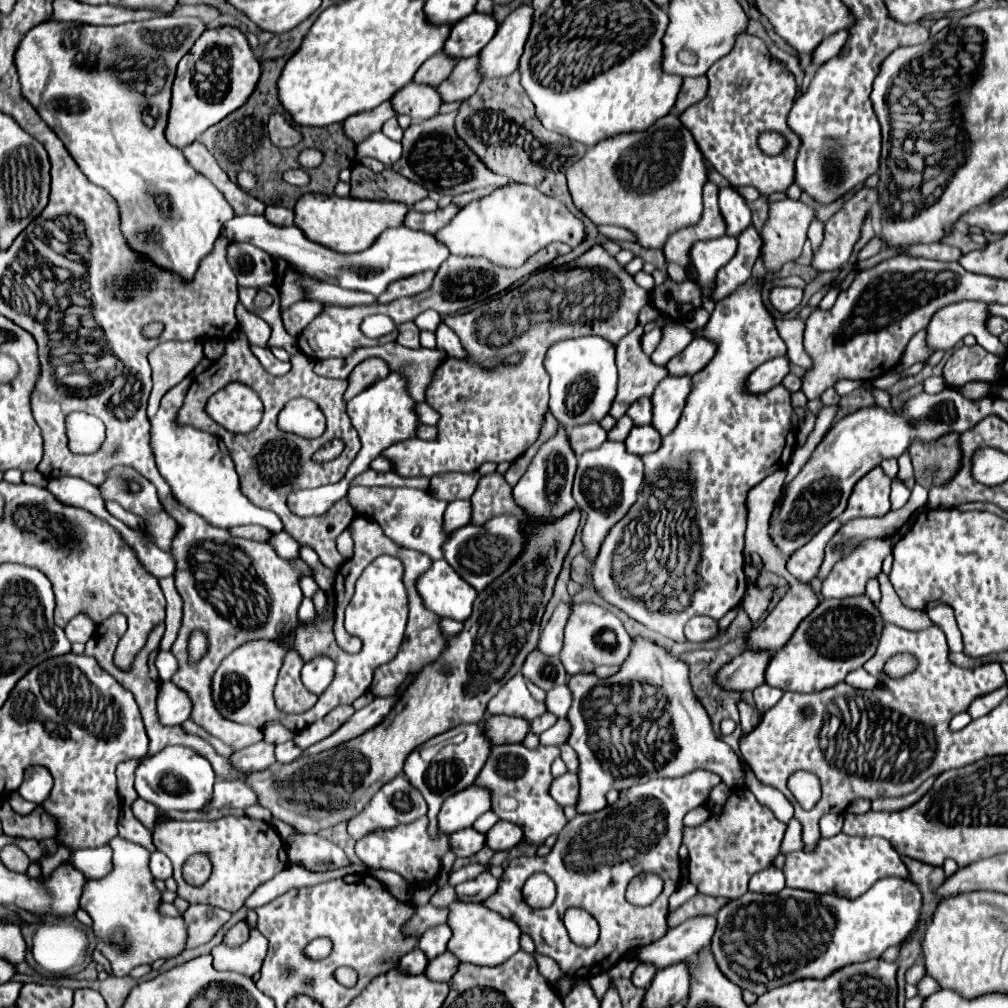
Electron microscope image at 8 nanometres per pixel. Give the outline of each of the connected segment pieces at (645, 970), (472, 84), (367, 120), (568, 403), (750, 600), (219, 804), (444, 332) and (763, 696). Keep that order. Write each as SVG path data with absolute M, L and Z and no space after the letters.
M637 964L637 970L633 972L633 984L635 986L641 986L641 988L647 988L653 980L653 976L657 974L657 968L651 968L651 964Z
M471 56L471 58L459 60L453 74L437 88L439 88L445 102L467 100L469 96L475 94L481 80L483 80L483 76L479 72L479 56Z
M391 100L379 104L379 108L373 108L371 112L361 112L361 114L355 114L355 116L349 116L345 120L345 134L355 142L363 142L369 134L373 132L379 132L381 126L389 120L397 116L393 106L391 106Z
M599 336L561 340L549 348L545 368L551 376L549 410L563 428L601 422L607 416L617 388L615 348L607 340Z
M749 586L741 606L743 606L743 610L747 612L747 616L751 618L753 624L755 624L757 620L761 620L761 618L763 618L763 588Z
M217 780L211 796L211 804L207 804L205 812L221 810L221 808L247 808L257 804L255 792L241 780Z
M441 324L437 328L437 350L443 352L443 356L447 356L447 358L457 358L457 360L465 358L465 352L463 352L463 346L461 346L457 334L445 324Z
M763 684L759 686L757 690L753 690L753 698L755 698L755 706L757 710L763 714L767 712L769 708L773 708L783 696L783 690L777 690L777 688L771 688L769 684Z

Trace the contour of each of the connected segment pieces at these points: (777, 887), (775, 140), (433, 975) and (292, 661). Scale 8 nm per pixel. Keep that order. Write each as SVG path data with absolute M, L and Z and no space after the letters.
M771 866L763 872L757 872L749 880L749 890L759 892L759 894L775 894L775 892L781 892L783 888L785 888L785 876L775 866Z
M765 132L759 138L759 146L765 154L779 154L785 148L785 140L783 140L783 136L779 136L775 132Z
M443 952L441 956L433 958L425 970L425 974L431 980L439 980L439 982L449 982L453 978L453 974L457 972L459 960L455 960L455 956L451 956L451 952Z
M287 652L274 689L276 705L283 712L305 712L317 702L317 696L311 694L301 682L303 664L305 662L299 652Z

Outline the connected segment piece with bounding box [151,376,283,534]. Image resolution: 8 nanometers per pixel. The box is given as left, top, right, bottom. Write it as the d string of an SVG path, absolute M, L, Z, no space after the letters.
M187 376L175 388L171 388L163 396L157 414L151 418L151 450L159 472L169 482L175 498L193 512L201 514L213 526L233 528L233 526L259 524L273 534L281 532L283 530L281 520L273 518L275 514L271 510L263 510L251 504L247 496L243 496L243 492L239 490L239 478L227 446L209 432L191 426L181 426L175 422L177 412L183 406L187 388L191 386L191 380L193 376Z

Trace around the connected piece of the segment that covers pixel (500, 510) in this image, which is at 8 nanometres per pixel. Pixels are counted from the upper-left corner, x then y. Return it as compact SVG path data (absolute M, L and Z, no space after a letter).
M493 472L479 480L475 494L471 496L473 504L473 524L485 524L497 514L515 514L523 516L511 498L511 486L505 482L503 474Z

